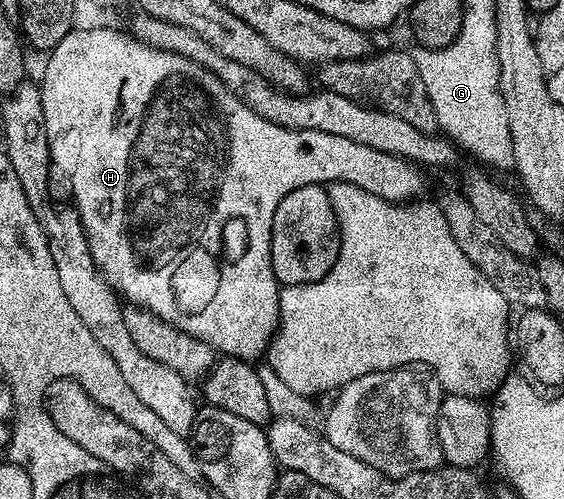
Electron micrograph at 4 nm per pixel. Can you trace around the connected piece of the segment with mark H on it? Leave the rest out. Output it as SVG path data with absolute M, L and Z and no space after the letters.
M76 27L69 34L65 34L65 38L61 38L61 42L57 42L57 46L52 48L46 57L47 69L43 72L43 80L41 79L41 102L45 106L45 130L49 138L51 163L58 171L60 168L71 183L70 199L79 212L81 226L85 230L89 250L93 254L93 262L99 267L99 272L114 292L118 292L128 305L152 312L171 328L205 342L210 348L215 349L216 353L236 356L238 360L248 362L258 361L270 348L275 331L279 329L281 285L273 274L271 265L271 227L273 214L281 198L306 184L326 186L341 180L361 186L361 190L369 190L371 194L377 194L390 204L415 202L422 197L419 195L423 192L424 169L410 160L404 160L402 156L385 154L381 150L361 146L337 134L277 126L261 118L261 114L249 110L245 102L241 102L219 78L202 68L200 64L194 64L181 54L157 50L135 39L126 31L123 32L118 32L115 28Z

